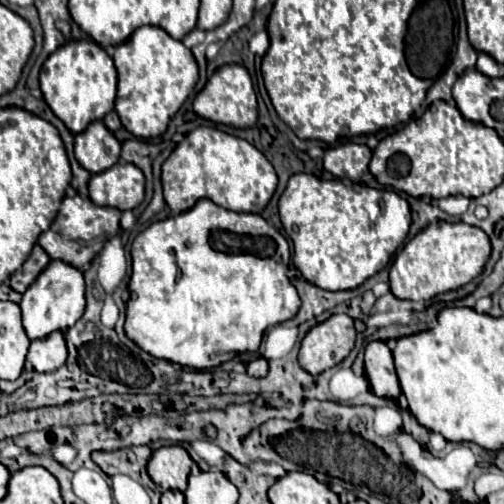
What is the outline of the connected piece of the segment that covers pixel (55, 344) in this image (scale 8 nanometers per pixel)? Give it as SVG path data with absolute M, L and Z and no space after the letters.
M61 331L49 333L45 339L35 339L29 345L27 361L35 367L35 371L55 371L67 359L67 347Z

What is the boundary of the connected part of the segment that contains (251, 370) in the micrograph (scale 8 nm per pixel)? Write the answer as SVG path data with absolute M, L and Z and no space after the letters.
M259 357L259 359L249 361L249 363L247 363L247 373L249 373L251 377L263 377L263 375L267 375L267 359Z

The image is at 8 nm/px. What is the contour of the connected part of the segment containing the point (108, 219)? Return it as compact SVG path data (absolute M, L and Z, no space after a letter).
M81 195L65 197L57 213L57 219L51 223L49 231L43 231L39 235L39 245L47 251L51 259L61 259L77 269L85 269L91 263L91 259L101 251L101 247L111 237L117 235L119 217L121 217L119 209L99 207L89 197L81 197Z

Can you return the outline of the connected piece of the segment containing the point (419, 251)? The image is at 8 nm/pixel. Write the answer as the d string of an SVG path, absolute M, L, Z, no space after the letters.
M435 221L429 227L425 227L421 233L417 233L399 251L399 257L395 257L389 271L391 293L399 299L423 301L423 299L431 299L437 293L457 289L473 281L483 271L489 253L491 253L489 237L479 227L467 225L463 221L457 223Z

